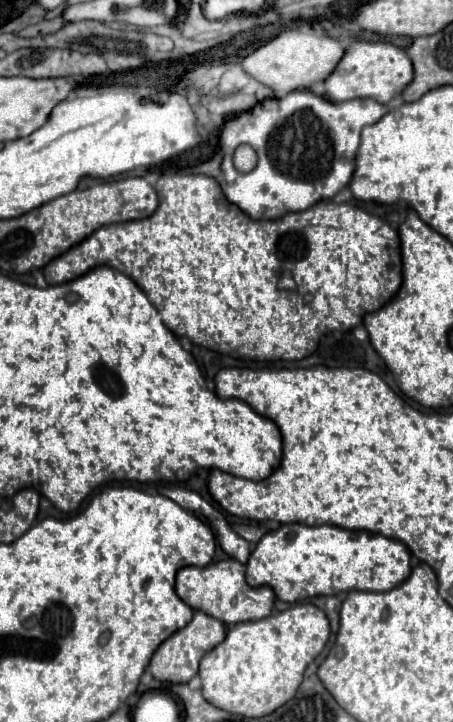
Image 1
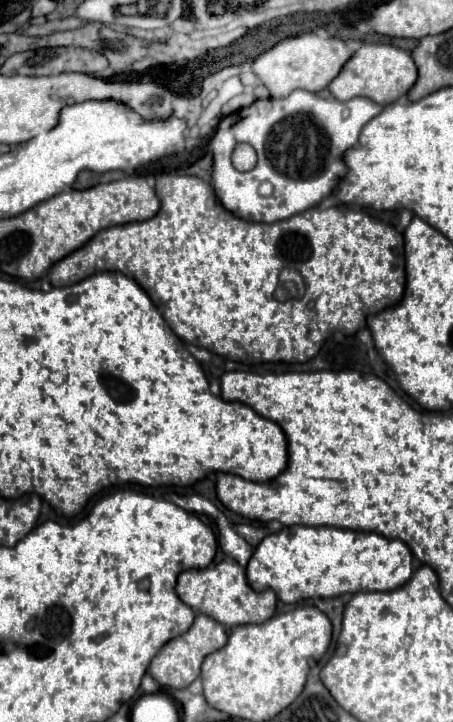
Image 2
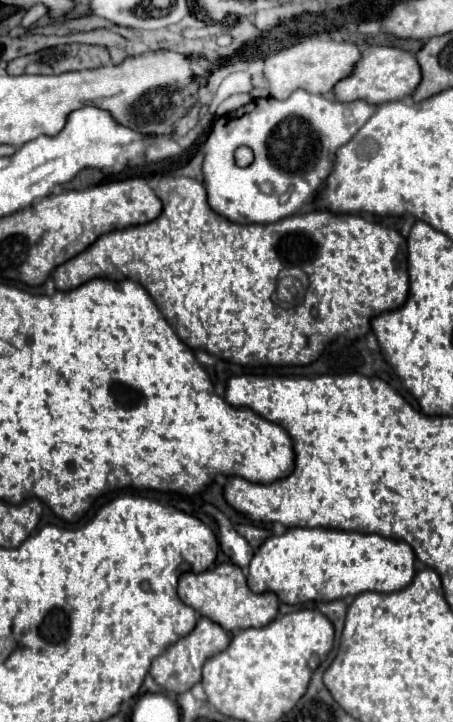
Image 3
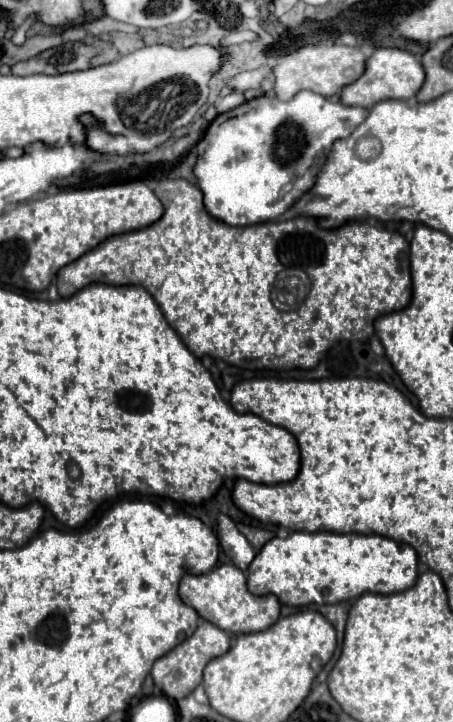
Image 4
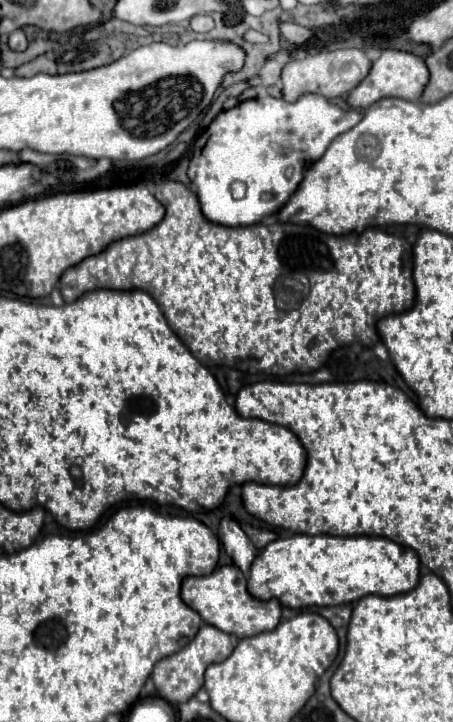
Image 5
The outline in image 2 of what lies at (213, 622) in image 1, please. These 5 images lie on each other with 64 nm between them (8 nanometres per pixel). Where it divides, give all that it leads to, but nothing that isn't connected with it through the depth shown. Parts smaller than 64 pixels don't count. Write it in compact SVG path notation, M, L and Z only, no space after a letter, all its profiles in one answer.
M198 614L192 628L170 640L156 656L154 660L150 662L150 676L164 688L170 688L170 690L180 690L180 688L188 688L198 676L200 676L200 666L204 662L204 658L216 650L220 650L224 644L228 642L228 634L224 630L224 626L216 620L212 620L210 616L204 616L204 614Z

